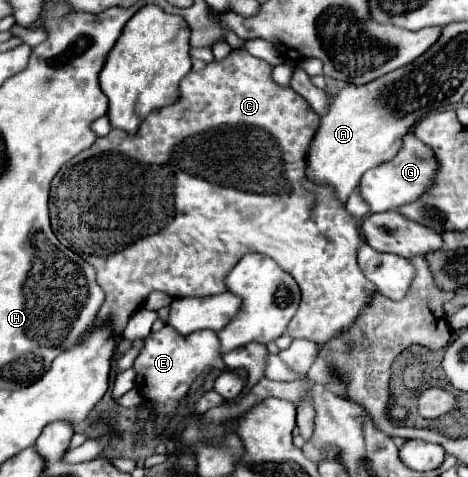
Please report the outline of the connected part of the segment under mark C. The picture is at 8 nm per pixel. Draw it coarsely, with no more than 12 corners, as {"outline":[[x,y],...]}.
{"outline":[[248,51],[52,179],[118,339],[246,253],[330,341],[378,291],[306,177],[320,117]]}

